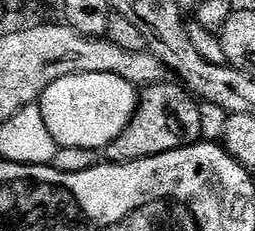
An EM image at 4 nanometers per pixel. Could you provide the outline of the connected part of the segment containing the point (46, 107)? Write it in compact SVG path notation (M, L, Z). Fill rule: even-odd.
M71 74L51 82L39 103L43 122L47 122L58 148L104 150L132 122L138 99L138 89L123 78L115 78L115 74Z

